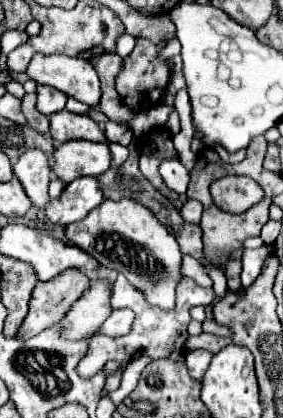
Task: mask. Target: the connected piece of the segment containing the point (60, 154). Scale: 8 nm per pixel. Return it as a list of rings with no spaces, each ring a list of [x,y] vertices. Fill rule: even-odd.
[[[70,140],[54,150],[54,174],[64,182],[80,176],[100,176],[110,168],[108,144],[94,144],[88,140]]]

